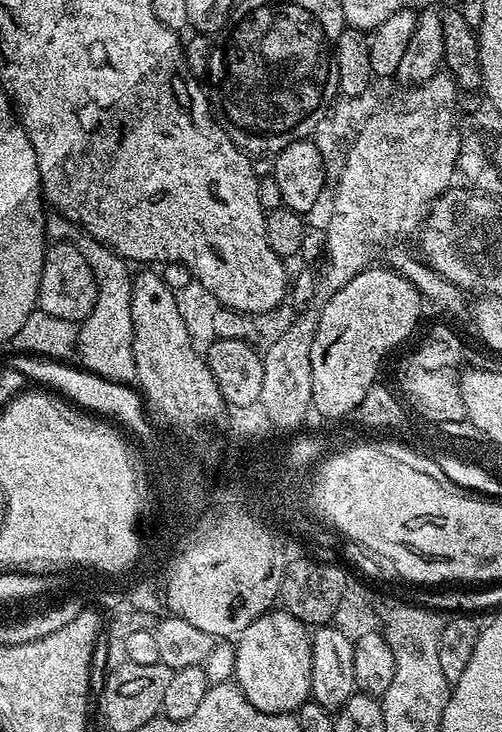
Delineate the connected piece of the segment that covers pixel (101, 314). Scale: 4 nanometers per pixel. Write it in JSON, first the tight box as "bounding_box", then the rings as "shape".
{"bounding_box":[44,210,136,385],"shape":[[[52,210],[47,213],[44,221],[44,231],[49,237],[55,238],[60,242],[75,242],[82,258],[86,258],[86,266],[96,279],[96,302],[94,310],[79,325],[80,343],[78,345],[78,360],[82,368],[94,375],[100,375],[110,382],[131,385],[136,378],[136,367],[134,366],[134,330],[132,329],[132,319],[130,318],[130,298],[132,297],[133,273],[128,273],[130,268],[129,261],[123,260],[114,250],[110,250],[105,244],[100,244],[92,236],[83,235],[76,225],[67,220],[63,214]]]}

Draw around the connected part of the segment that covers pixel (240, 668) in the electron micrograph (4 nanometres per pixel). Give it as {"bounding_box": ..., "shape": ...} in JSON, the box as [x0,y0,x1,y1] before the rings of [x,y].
{"bounding_box":[234,610,311,713],"shape":[[[285,610],[263,612],[235,641],[236,673],[234,682],[242,694],[263,712],[295,713],[311,697],[311,642],[309,629]]]}

